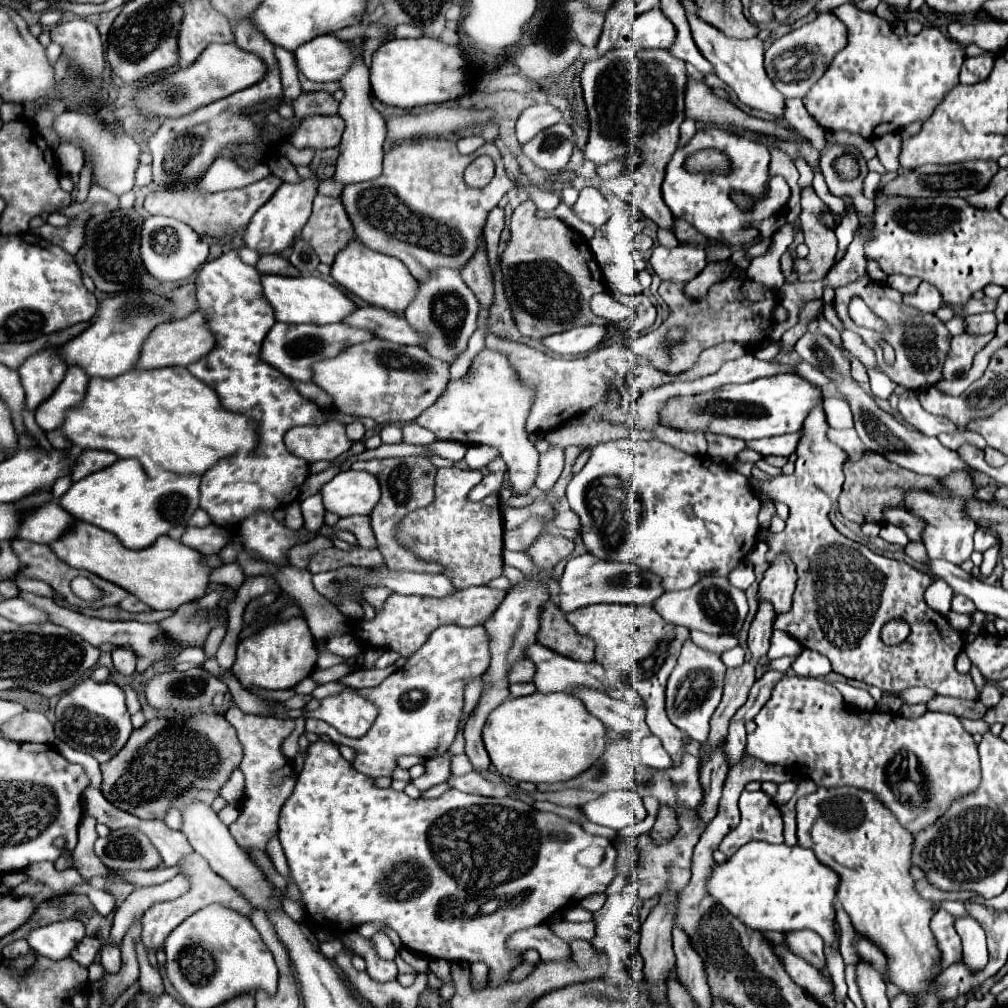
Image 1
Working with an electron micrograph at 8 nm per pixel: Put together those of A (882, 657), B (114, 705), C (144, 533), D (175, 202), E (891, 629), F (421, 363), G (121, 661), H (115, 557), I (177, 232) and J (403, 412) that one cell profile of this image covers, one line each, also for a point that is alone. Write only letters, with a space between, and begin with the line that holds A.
A
B
C
D
E
F J
G
H
I

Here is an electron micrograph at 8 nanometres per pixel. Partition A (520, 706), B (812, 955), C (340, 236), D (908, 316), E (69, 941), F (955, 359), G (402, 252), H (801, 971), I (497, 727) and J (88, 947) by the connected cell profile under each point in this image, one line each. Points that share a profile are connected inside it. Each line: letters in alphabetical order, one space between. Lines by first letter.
A I
B
C
D
E
F
G
H
J

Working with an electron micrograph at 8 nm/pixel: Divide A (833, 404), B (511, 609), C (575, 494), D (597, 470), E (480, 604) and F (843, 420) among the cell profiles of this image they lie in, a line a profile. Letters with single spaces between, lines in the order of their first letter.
A F
B
C D
E

